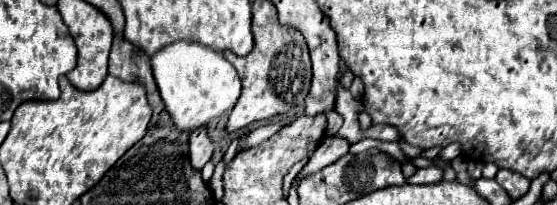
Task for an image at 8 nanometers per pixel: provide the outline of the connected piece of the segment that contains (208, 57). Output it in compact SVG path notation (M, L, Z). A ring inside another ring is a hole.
M176 42L164 46L150 58L150 64L160 96L178 130L192 132L206 126L212 118L230 112L240 98L242 86L234 66L228 64L220 52L208 50L196 42Z

